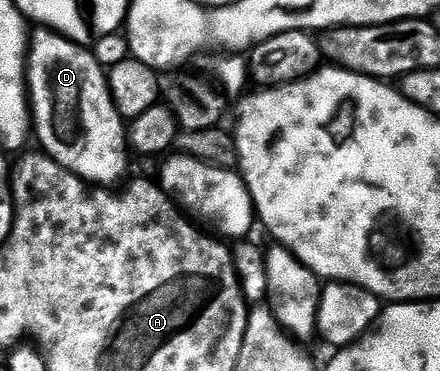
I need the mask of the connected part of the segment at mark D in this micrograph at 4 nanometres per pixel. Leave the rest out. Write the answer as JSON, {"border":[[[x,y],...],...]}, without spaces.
{"border":[[[55,31],[32,32],[27,86],[35,139],[45,146],[44,154],[48,158],[63,165],[71,174],[93,185],[117,185],[129,167],[127,123],[113,100],[106,68],[89,49]]]}

